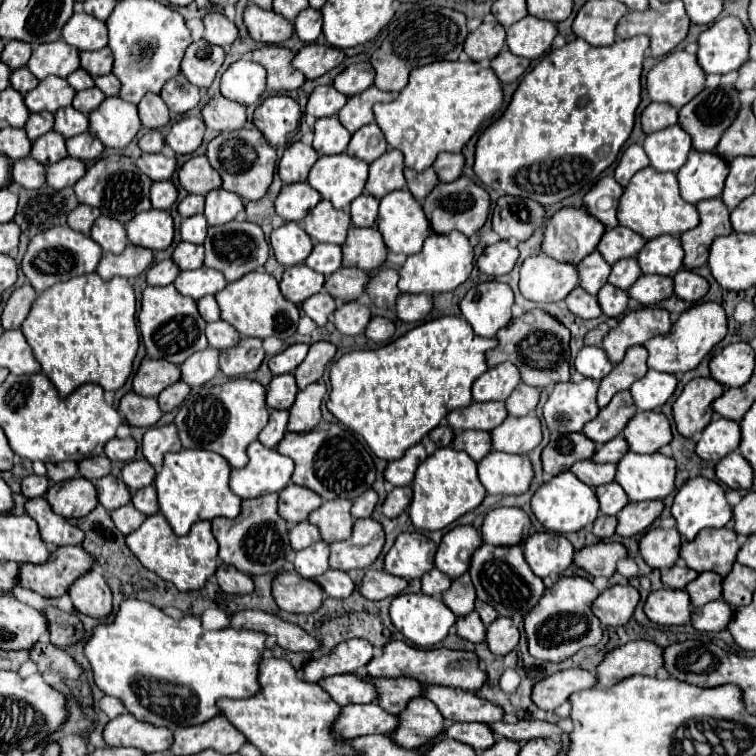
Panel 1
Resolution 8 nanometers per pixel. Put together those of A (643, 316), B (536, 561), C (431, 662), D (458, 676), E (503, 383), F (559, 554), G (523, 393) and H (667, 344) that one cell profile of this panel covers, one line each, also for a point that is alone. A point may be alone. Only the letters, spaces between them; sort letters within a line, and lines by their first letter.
A
B F
C D
E
G
H

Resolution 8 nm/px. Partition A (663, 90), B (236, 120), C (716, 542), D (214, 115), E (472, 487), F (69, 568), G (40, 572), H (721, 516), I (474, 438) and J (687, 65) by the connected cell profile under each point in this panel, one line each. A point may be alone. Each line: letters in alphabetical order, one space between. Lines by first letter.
A J
B D
C
E
F G
H
I

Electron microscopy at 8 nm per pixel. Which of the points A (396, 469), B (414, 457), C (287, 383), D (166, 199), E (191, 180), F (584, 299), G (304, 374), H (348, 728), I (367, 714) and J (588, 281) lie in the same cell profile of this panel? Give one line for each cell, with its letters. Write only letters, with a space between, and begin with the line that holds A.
A B
C
D
E
F
G
H I
J

